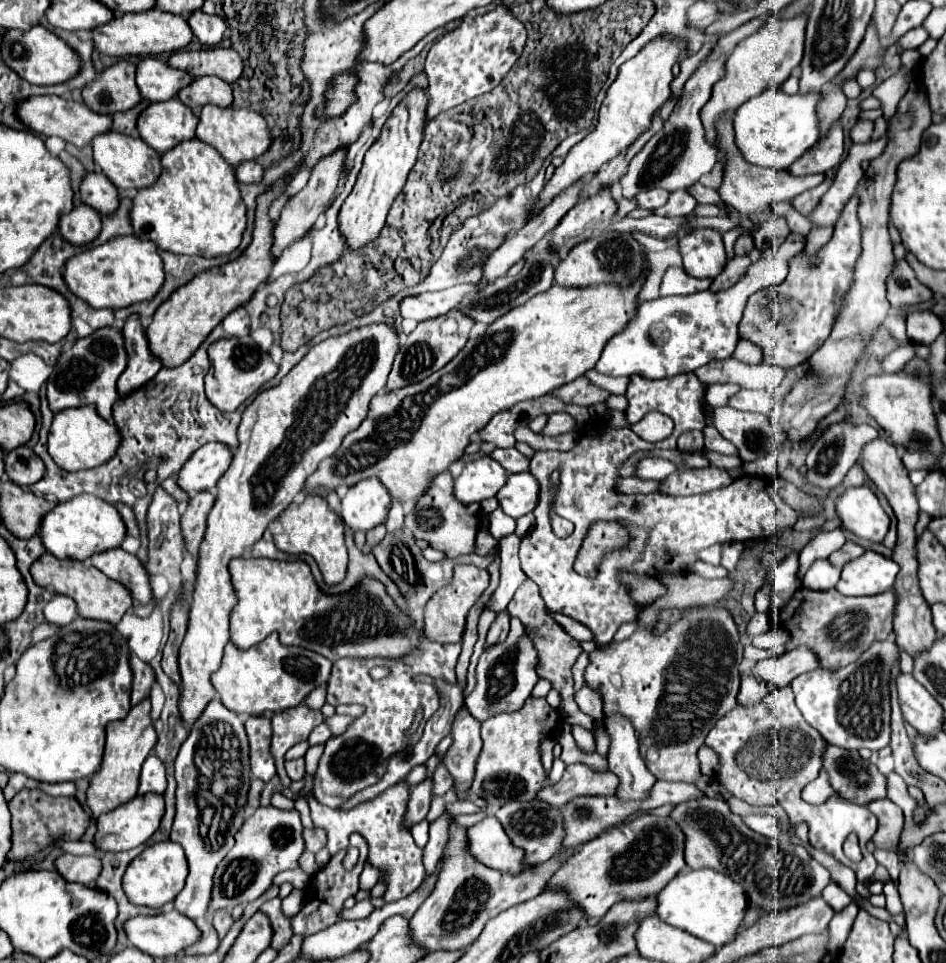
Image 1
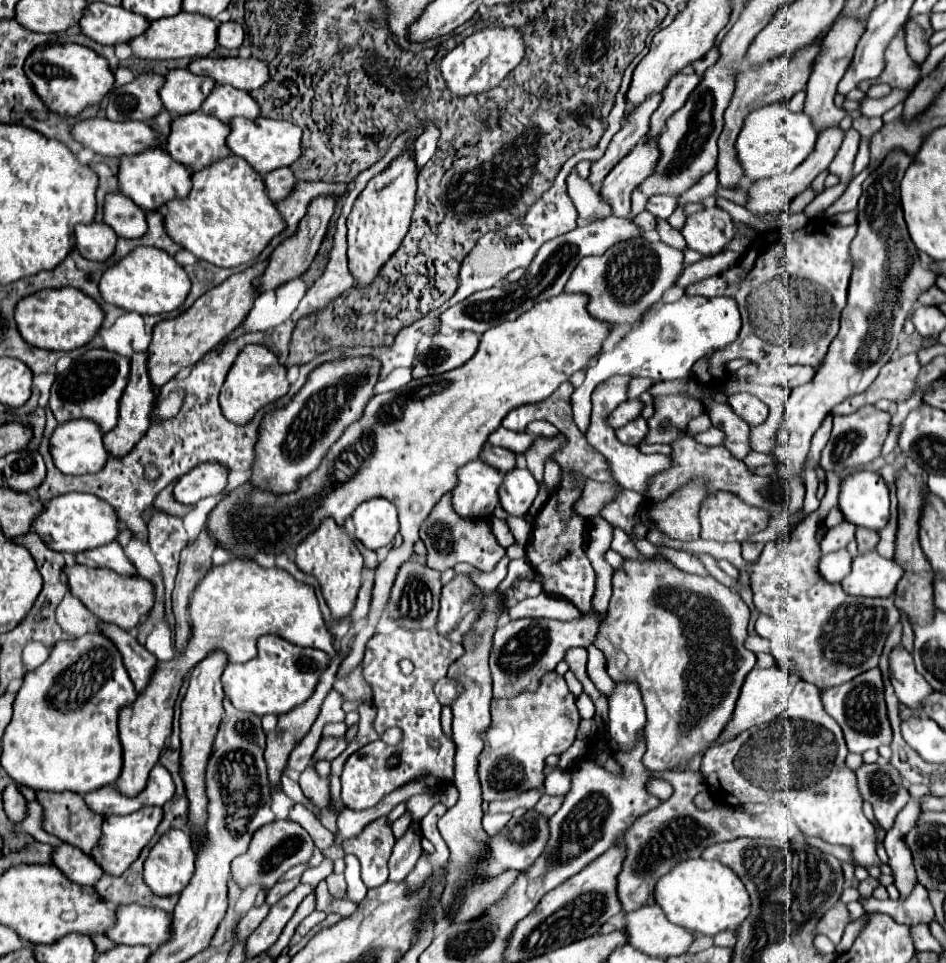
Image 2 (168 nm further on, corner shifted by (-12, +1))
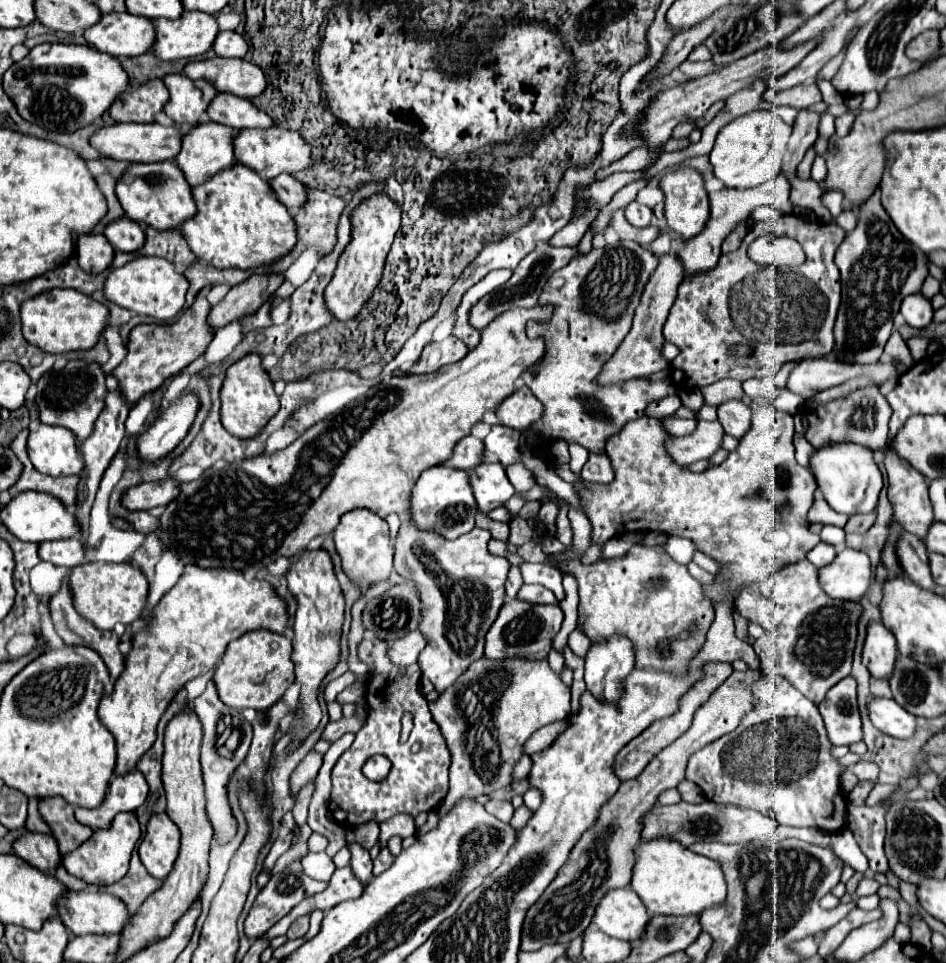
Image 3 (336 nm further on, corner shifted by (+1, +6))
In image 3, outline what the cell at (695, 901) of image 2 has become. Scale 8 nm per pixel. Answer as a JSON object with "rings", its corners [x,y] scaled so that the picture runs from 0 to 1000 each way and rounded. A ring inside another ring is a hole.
{"rings":[[[688,871],[675,875],[671,886],[671,900],[665,921],[678,931],[688,950],[730,950],[766,936],[766,913],[758,894],[730,886],[711,871]]]}

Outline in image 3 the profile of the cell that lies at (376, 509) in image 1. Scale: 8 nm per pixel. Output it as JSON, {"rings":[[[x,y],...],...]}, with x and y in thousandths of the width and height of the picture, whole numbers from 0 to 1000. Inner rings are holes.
{"rings":[[[373,529],[360,535],[356,549],[352,551],[354,572],[360,578],[360,591],[371,601],[382,616],[386,616],[394,605],[407,603],[415,593],[415,566],[411,560],[411,547],[407,541],[388,529]]]}

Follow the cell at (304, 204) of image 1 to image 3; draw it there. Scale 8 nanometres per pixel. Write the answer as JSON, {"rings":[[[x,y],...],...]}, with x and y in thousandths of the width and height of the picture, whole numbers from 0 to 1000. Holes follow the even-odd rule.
{"rings":[[[267,286],[255,296],[242,300],[238,310],[221,325],[219,337],[229,344],[251,331],[270,327],[272,321],[284,313],[284,308],[299,294],[299,286]]]}

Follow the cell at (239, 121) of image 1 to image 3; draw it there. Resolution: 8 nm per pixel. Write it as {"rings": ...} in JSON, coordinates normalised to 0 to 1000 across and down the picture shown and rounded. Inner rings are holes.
{"rings":[[[289,130],[284,134],[257,134],[246,146],[251,167],[270,180],[274,180],[278,186],[286,188],[297,180],[314,180],[331,173],[331,163],[329,163],[329,151],[308,134],[301,134],[297,130]]]}

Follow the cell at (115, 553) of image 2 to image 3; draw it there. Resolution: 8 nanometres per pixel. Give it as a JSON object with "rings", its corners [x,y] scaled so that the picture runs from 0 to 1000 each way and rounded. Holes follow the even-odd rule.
{"rings":[[[73,558],[69,562],[48,562],[41,566],[41,578],[43,583],[75,591],[92,583],[92,568],[84,558]]]}

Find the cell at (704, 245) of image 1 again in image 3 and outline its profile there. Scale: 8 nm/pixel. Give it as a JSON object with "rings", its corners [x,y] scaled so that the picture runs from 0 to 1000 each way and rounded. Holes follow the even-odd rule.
{"rings":[[[718,173],[714,178],[703,178],[697,186],[697,194],[703,202],[703,227],[707,238],[711,238],[720,250],[741,242],[749,227],[749,207],[743,194],[743,184],[733,173]]]}

